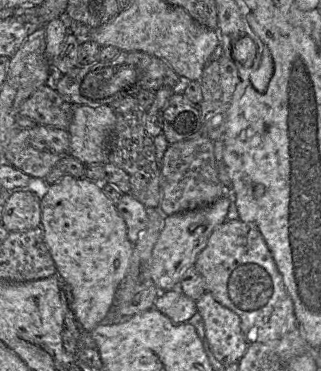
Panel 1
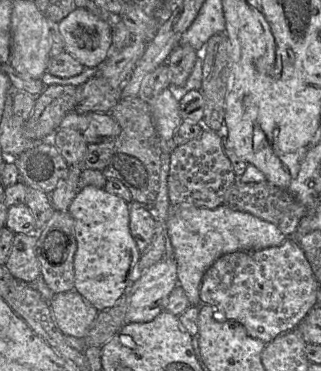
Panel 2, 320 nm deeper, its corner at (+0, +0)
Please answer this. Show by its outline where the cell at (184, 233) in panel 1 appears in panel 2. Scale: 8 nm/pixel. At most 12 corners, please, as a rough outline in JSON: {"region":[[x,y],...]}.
{"region":[[165,257],[141,271],[128,292],[125,324],[152,321],[177,285]]}

